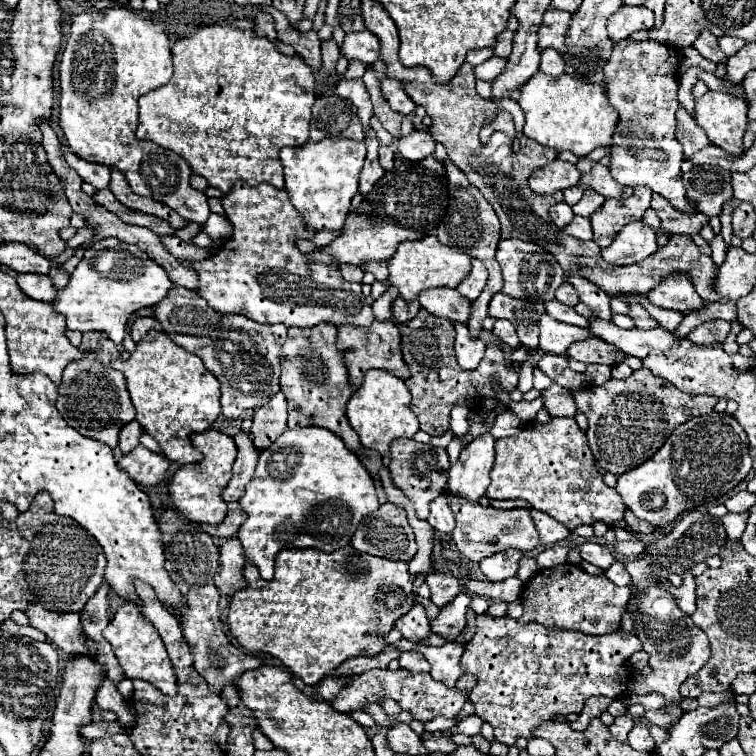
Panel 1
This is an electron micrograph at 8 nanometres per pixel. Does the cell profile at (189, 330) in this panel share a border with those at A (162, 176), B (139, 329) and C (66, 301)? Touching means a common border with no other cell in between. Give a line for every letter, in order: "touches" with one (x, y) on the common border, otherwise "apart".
A: apart
B: touches (159, 323)
C: touches (163, 296)

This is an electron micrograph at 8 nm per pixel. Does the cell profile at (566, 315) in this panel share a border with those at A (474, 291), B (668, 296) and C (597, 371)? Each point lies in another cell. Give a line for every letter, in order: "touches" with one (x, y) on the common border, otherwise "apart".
A: apart
B: apart
C: apart

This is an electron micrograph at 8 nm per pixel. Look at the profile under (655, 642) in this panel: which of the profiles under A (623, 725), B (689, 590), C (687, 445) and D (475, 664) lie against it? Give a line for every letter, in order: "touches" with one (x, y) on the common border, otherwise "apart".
A: apart
B: touches (677, 603)
C: touches (692, 509)
D: touches (639, 639)

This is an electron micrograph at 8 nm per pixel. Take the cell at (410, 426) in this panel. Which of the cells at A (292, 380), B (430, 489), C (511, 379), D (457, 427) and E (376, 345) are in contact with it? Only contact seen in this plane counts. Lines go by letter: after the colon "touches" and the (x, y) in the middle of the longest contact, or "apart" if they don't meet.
A: touches (349, 420)
B: touches (397, 438)
C: touches (411, 406)
D: apart
E: touches (379, 369)

